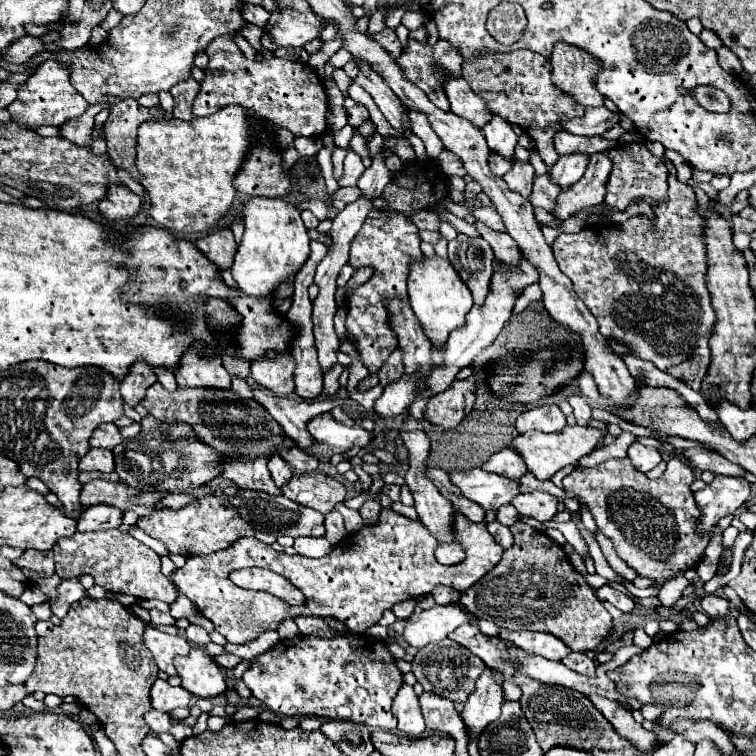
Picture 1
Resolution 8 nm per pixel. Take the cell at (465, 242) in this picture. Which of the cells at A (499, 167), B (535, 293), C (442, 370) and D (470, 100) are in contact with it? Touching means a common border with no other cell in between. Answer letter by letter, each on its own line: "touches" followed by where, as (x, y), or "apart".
A: apart
B: apart
C: touches (487, 293)
D: apart

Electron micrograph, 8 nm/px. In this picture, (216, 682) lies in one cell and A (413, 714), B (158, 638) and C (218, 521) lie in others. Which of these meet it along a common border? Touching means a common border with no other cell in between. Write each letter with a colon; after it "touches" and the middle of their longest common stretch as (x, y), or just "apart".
A: apart
B: touches (180, 655)
C: apart

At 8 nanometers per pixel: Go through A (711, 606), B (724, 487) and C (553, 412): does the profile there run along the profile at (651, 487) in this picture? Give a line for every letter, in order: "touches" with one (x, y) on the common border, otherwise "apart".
A: apart
B: touches (701, 515)
C: apart

